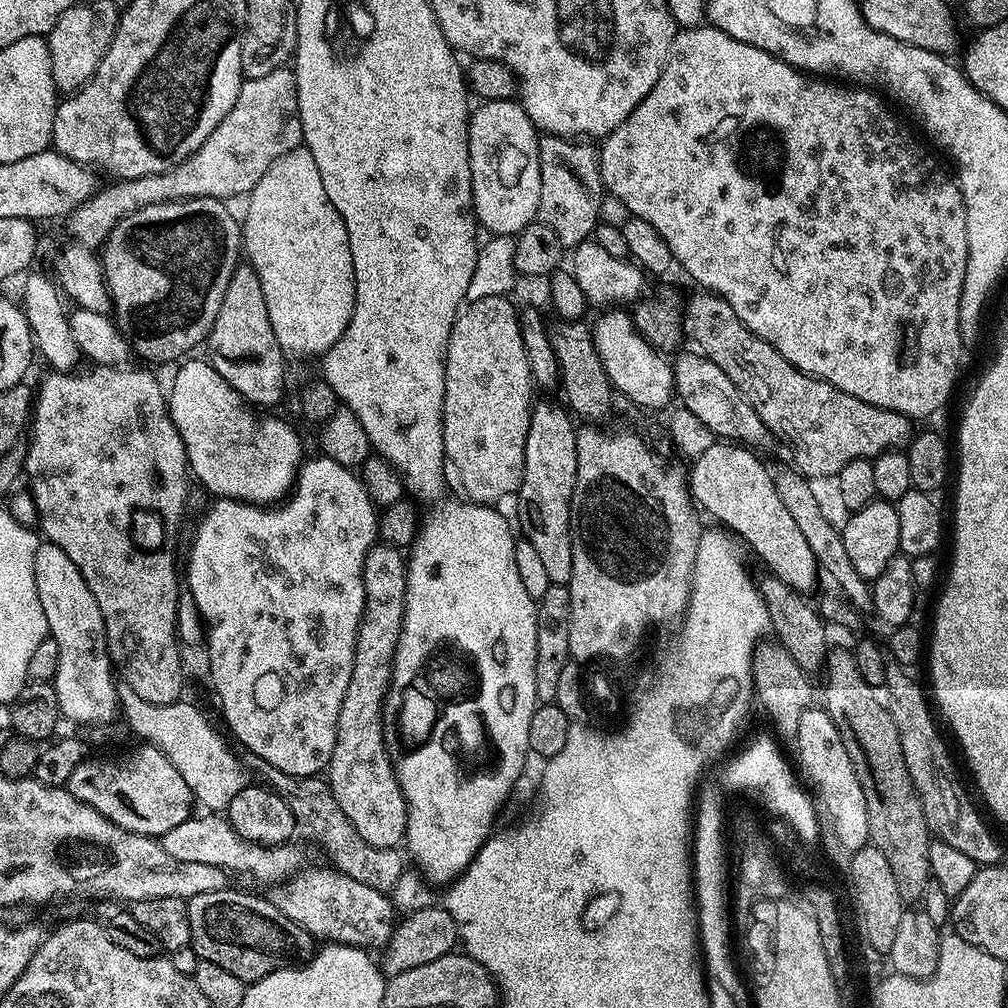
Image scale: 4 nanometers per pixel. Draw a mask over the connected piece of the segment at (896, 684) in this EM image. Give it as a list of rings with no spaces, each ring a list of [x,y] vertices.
[[[889,659],[884,666],[882,692],[885,692],[883,695],[886,697],[890,716],[894,718],[894,724],[900,731],[902,756],[914,782],[914,790],[922,802],[929,833],[954,846],[956,850],[962,850],[962,854],[966,854],[966,858],[970,858],[977,866],[999,865],[1003,861],[1000,859],[1004,852],[1000,849],[995,834],[988,829],[987,822],[980,817],[979,810],[972,805],[971,798],[964,793],[964,784],[956,773],[956,764],[948,757],[948,748],[932,721],[933,709],[930,707],[929,697],[926,692],[924,697],[919,682],[908,672],[911,671],[905,665]]]

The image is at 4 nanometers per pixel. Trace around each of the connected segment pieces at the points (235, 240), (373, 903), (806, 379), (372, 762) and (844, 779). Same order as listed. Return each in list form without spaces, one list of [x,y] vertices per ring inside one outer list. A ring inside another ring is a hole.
[[[194,198],[193,200],[174,200],[171,204],[155,204],[142,210],[134,210],[118,226],[114,226],[107,240],[102,245],[102,267],[104,278],[108,282],[108,294],[112,298],[111,315],[116,321],[118,330],[128,339],[129,349],[136,352],[144,360],[153,360],[156,364],[164,364],[167,360],[179,361],[187,357],[191,348],[196,348],[208,339],[208,332],[214,326],[214,318],[222,306],[222,294],[226,294],[226,286],[230,286],[230,278],[242,256],[242,224],[239,219],[232,217],[229,205],[214,198]]]
[[[332,866],[326,868],[301,867],[300,871],[287,877],[285,888],[276,888],[270,899],[286,918],[298,922],[313,938],[335,944],[349,944],[365,950],[383,949],[396,930],[398,909],[385,893],[374,890],[362,882],[354,882],[346,874]]]
[[[696,290],[689,300],[687,297],[682,311],[687,339],[692,339],[703,355],[726,372],[773,436],[781,438],[792,428],[791,463],[808,480],[835,477],[846,462],[875,458],[909,439],[913,431],[909,417],[882,406],[870,406],[870,402],[862,402],[862,398],[854,398],[817,376],[799,372],[774,346],[754,335],[730,310],[730,302],[715,292]]]
[[[377,542],[372,545],[372,549],[364,556],[364,613],[358,626],[358,638],[356,639],[356,649],[354,650],[354,664],[350,670],[349,685],[346,686],[346,696],[342,698],[342,710],[338,710],[338,730],[336,731],[336,741],[334,742],[334,754],[330,758],[326,769],[328,785],[334,794],[334,799],[338,801],[338,806],[342,806],[342,814],[346,814],[346,818],[350,818],[350,822],[354,822],[354,830],[358,830],[358,834],[362,834],[362,838],[366,838],[366,842],[370,842],[370,846],[378,846],[379,848],[396,848],[404,839],[404,831],[408,821],[408,807],[404,801],[404,795],[400,789],[396,771],[392,768],[392,759],[388,756],[388,747],[384,744],[383,718],[384,696],[390,692],[392,656],[396,652],[396,643],[400,637],[400,627],[404,621],[404,591],[406,590],[407,573],[405,553],[401,549],[395,548],[392,544]]]
[[[820,706],[805,708],[801,720],[798,721],[794,743],[796,756],[800,759],[799,771],[808,775],[815,799],[826,806],[825,814],[835,821],[834,831],[838,834],[839,841],[851,853],[865,847],[870,840],[870,818],[866,818],[866,794],[862,794],[862,782],[858,782],[854,762],[850,762],[850,754],[846,754],[842,734],[838,734],[838,726],[832,721],[830,714]]]

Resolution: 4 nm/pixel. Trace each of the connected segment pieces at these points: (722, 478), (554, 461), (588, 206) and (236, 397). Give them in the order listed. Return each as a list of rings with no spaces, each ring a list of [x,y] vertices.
[[[715,441],[691,463],[692,470],[690,468],[688,472],[689,492],[693,501],[702,510],[704,508],[712,517],[724,523],[725,525],[721,525],[733,535],[743,538],[767,565],[765,567],[769,573],[778,577],[795,591],[808,594],[808,591],[815,586],[817,576],[820,576],[819,565],[802,531],[780,500],[769,467],[766,468],[757,456],[759,455],[753,449],[739,443]]]
[[[544,400],[533,403],[530,430],[526,434],[524,473],[519,492],[515,493],[516,516],[520,519],[523,539],[534,546],[552,583],[568,584],[572,573],[572,531],[570,510],[576,485],[576,433],[567,407]]]
[[[541,135],[539,140],[539,173],[541,175],[541,189],[539,191],[539,221],[544,223],[556,234],[559,242],[565,248],[573,248],[582,241],[589,239],[599,223],[600,203],[604,197],[604,187],[601,182],[599,151],[588,145],[587,141],[573,142],[563,136]]]
[[[188,358],[179,365],[176,377],[172,380],[172,389],[166,392],[168,415],[184,443],[188,455],[188,467],[191,475],[196,475],[204,483],[204,488],[216,498],[242,500],[245,504],[272,506],[283,501],[291,493],[296,474],[300,471],[300,440],[296,432],[284,420],[275,420],[272,416],[255,416],[238,390],[234,390],[222,375],[218,374],[207,359]]]

